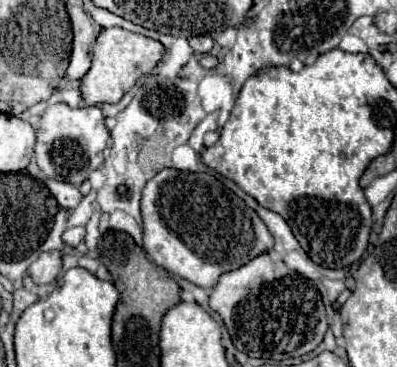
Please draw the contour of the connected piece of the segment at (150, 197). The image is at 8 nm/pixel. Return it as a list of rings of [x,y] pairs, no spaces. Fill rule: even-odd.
[[[164,169],[146,183],[140,205],[144,221],[144,249],[148,257],[168,273],[198,287],[214,287],[222,273],[238,269],[238,265],[246,265],[246,261],[252,261],[258,257],[258,253],[268,253],[274,247],[274,239],[270,237],[270,231],[262,219],[242,201],[238,189],[232,187],[232,181],[216,173],[180,173],[174,169]]]

